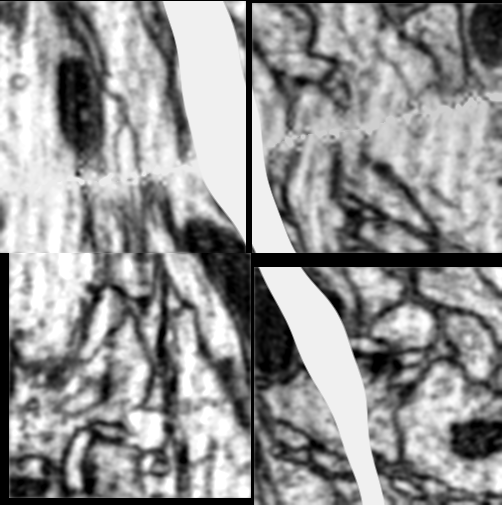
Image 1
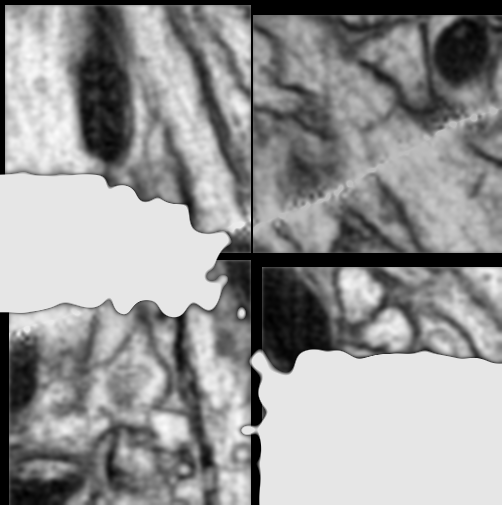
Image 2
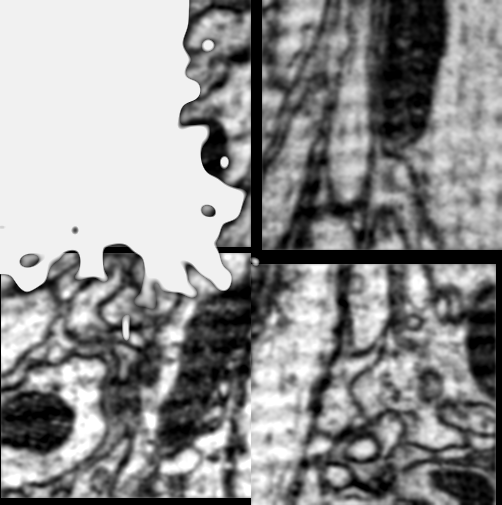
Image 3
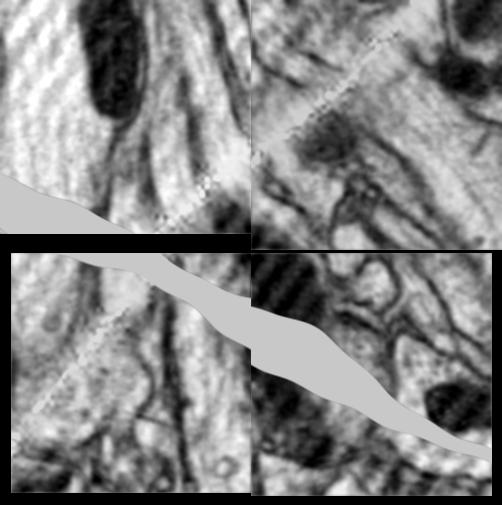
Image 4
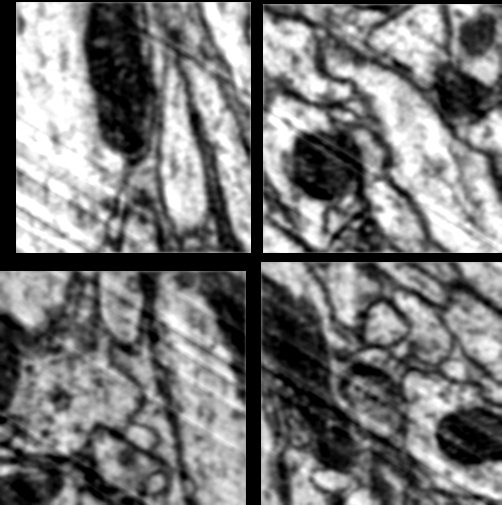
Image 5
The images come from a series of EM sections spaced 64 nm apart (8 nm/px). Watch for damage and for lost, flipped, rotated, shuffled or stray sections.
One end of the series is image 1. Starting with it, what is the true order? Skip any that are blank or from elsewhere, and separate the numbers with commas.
1, 2, 4, 5, 3

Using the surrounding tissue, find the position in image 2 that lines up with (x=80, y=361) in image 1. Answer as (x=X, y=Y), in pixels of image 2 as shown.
(x=99, y=366)

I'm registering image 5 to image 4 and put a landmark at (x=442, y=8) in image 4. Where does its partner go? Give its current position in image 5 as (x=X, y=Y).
(x=447, y=31)

